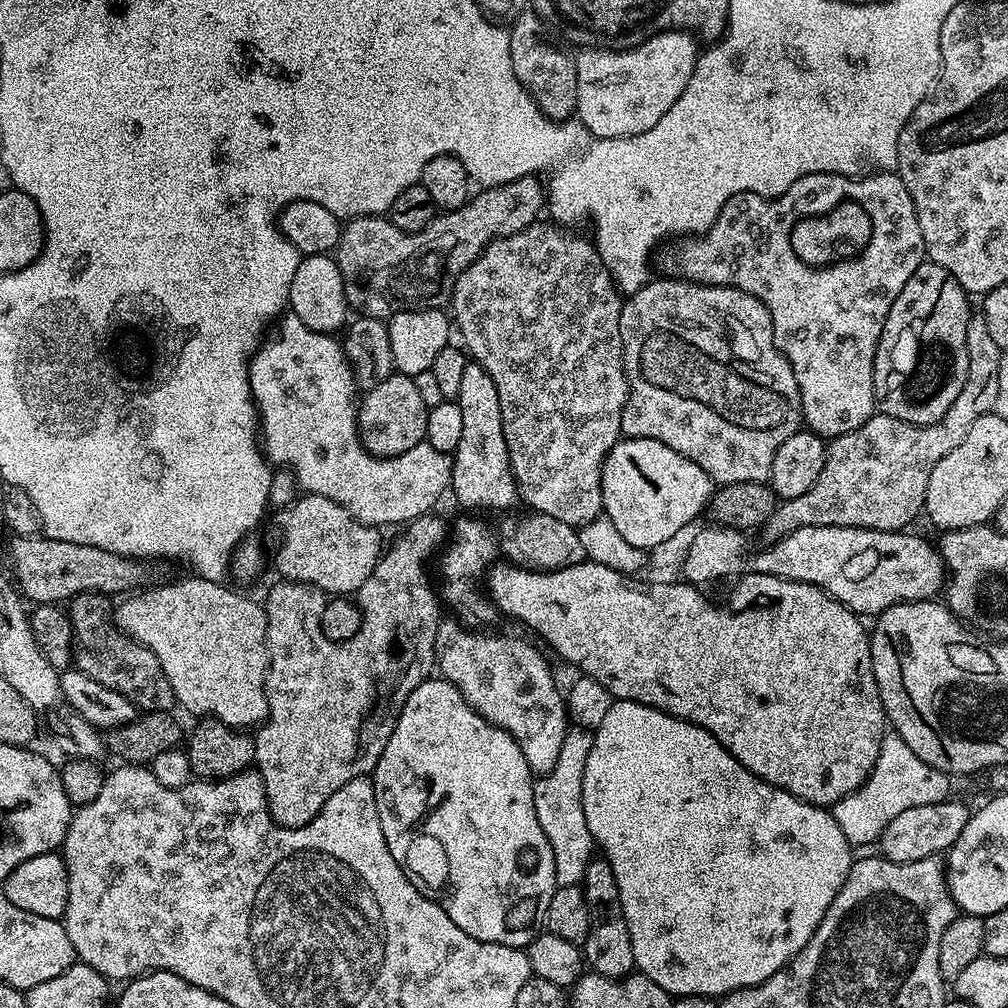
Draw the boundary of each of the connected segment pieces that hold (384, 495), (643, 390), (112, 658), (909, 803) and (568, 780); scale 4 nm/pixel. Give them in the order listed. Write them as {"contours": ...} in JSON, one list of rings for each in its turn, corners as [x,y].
{"contours":[[[[284,314],[279,317],[278,325],[280,329],[276,333],[269,335],[267,339],[261,343],[260,347],[252,353],[252,358],[248,366],[248,381],[250,382],[250,390],[252,391],[252,399],[256,402],[256,410],[258,413],[258,436],[262,441],[262,451],[264,459],[269,465],[275,466],[280,470],[291,472],[295,478],[297,485],[305,493],[321,496],[322,498],[330,498],[336,504],[341,504],[345,512],[352,517],[353,520],[370,524],[373,526],[385,526],[384,524],[400,524],[407,525],[414,518],[419,516],[427,516],[433,511],[432,508],[440,500],[443,492],[449,491],[452,482],[452,456],[446,452],[434,450],[434,446],[430,446],[427,442],[414,446],[410,450],[406,450],[406,454],[398,454],[397,456],[372,456],[364,449],[364,445],[360,443],[360,429],[358,427],[358,392],[356,396],[356,388],[358,389],[358,381],[354,375],[354,369],[348,363],[344,355],[344,345],[335,335],[315,332],[302,322],[301,318],[293,314]]],[[[664,278],[668,280],[649,279],[647,284],[643,284],[640,289],[631,293],[621,303],[620,306],[620,326],[621,338],[624,343],[624,373],[628,376],[628,401],[620,415],[620,430],[625,437],[628,438],[650,438],[662,442],[666,446],[670,446],[670,450],[678,450],[678,454],[682,454],[686,458],[690,458],[690,462],[694,462],[698,466],[702,466],[702,470],[706,470],[706,474],[717,485],[741,484],[742,482],[764,482],[768,480],[770,470],[774,466],[774,454],[778,450],[778,446],[782,446],[782,442],[786,442],[786,438],[790,438],[794,433],[801,431],[802,421],[804,419],[804,411],[802,410],[802,398],[798,390],[798,378],[794,378],[794,370],[790,366],[790,362],[778,350],[778,346],[774,342],[774,330],[772,329],[772,315],[770,310],[766,310],[766,306],[762,306],[762,302],[758,298],[754,298],[750,294],[746,294],[737,288],[727,288],[726,286],[714,286],[713,284],[696,284],[692,280],[682,280],[679,278]]],[[[83,592],[73,596],[67,605],[66,613],[72,622],[74,637],[75,667],[102,682],[102,686],[118,690],[118,694],[130,698],[130,702],[145,713],[171,713],[177,707],[176,695],[158,658],[149,648],[131,640],[115,623],[110,622],[110,608],[104,603],[106,600],[101,593]]],[[[885,734],[880,743],[878,758],[872,767],[872,773],[858,790],[841,795],[837,804],[831,805],[832,817],[842,826],[848,843],[874,843],[905,810],[914,810],[914,806],[930,806],[949,799],[949,773],[939,772],[934,766],[922,762],[906,742],[895,734]]],[[[569,727],[564,733],[562,750],[558,753],[558,762],[554,762],[554,770],[543,773],[532,786],[538,822],[550,842],[550,850],[554,850],[554,878],[559,886],[580,884],[586,874],[586,866],[594,858],[594,841],[582,810],[582,774],[586,774],[586,758],[591,745],[592,732],[589,729]]]]}

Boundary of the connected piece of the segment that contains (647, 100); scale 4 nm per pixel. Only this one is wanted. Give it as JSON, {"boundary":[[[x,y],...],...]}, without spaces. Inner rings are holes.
{"boundary":[[[669,30],[642,41],[634,48],[611,50],[588,46],[580,50],[584,52],[577,51],[574,56],[578,78],[576,116],[584,131],[598,140],[616,140],[637,136],[658,126],[658,122],[662,122],[662,114],[666,114],[666,110],[670,110],[670,106],[682,98],[682,90],[686,90],[694,74],[698,55],[696,44],[698,45],[698,40],[695,35]]]}

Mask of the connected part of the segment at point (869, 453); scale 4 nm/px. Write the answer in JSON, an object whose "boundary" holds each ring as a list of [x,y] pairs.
{"boundary":[[[976,314],[968,321],[968,377],[962,386],[962,394],[946,410],[946,414],[933,424],[911,424],[898,418],[890,418],[883,414],[874,414],[858,430],[850,430],[846,434],[835,437],[827,445],[828,454],[822,466],[822,474],[818,474],[818,482],[793,500],[777,503],[774,514],[765,522],[762,535],[765,541],[775,542],[789,536],[802,526],[842,526],[843,528],[873,528],[879,532],[898,532],[909,527],[908,523],[924,511],[926,498],[926,482],[930,482],[930,470],[954,450],[954,446],[962,446],[966,434],[970,434],[970,426],[982,418],[982,414],[993,411],[998,398],[998,362],[1000,347],[990,334],[990,326],[986,326],[983,315]]]}

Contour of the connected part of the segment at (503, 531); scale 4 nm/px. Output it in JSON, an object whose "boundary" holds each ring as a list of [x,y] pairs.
{"boundary":[[[537,511],[526,512],[518,519],[510,514],[504,524],[499,525],[500,552],[516,567],[532,571],[556,571],[566,565],[583,563],[587,559],[580,533],[575,525],[562,522],[561,519]]]}

